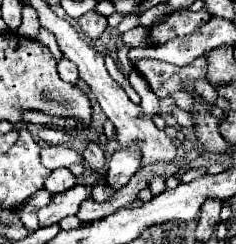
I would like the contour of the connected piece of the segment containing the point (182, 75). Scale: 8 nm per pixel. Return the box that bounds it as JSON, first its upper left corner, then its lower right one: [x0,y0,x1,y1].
[135,54,207,100]

